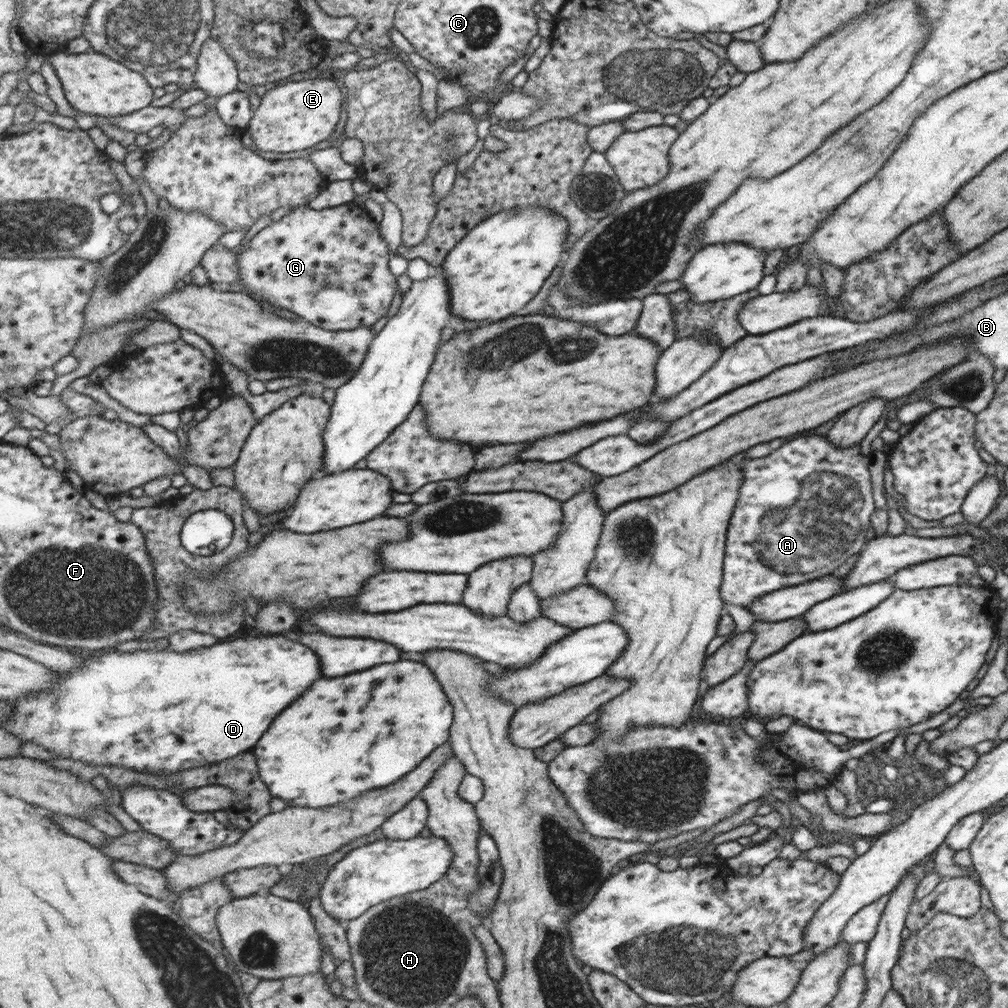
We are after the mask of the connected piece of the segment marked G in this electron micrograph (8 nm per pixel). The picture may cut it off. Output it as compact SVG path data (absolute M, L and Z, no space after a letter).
M356 202L343 204L326 210L313 210L307 204L293 209L281 220L271 223L258 232L238 255L240 283L259 304L272 306L295 313L319 328L332 331L353 330L371 326L375 320L385 316L393 294L395 278L387 270L387 242L377 232L377 224Z

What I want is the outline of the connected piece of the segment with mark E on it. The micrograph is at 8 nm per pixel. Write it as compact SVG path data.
M311 77L301 81L287 82L273 89L267 89L261 99L258 109L254 112L250 125L245 129L254 141L253 147L267 152L299 152L317 146L333 136L343 110L343 92L335 79L321 79Z

